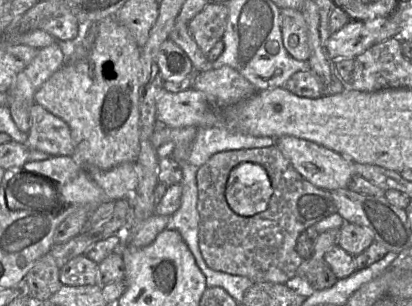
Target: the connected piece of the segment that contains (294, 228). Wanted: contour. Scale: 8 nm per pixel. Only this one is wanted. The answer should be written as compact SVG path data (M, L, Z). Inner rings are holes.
M275 145L216 153L199 166L196 181L198 245L205 263L213 270L247 277L252 282L286 285L297 275L304 260L296 250L299 235L306 228L338 213L330 192L306 180ZM244 162L261 165L266 170L273 189L267 209L250 217L235 213L225 197L231 170Z

